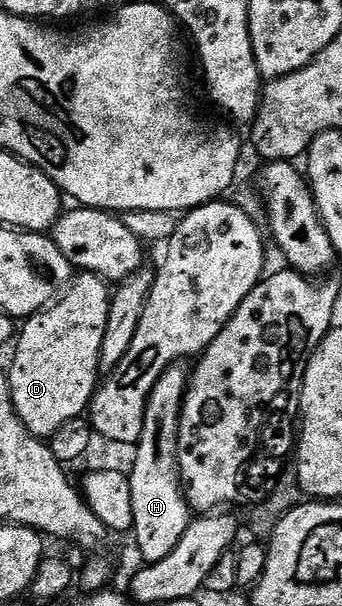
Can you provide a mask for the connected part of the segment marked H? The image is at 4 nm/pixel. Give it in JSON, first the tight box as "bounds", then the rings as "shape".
{"bounds":[130,364,194,563],"shape":[[[173,364],[164,371],[148,397],[144,423],[137,448],[137,459],[130,482],[130,499],[133,500],[133,526],[131,533],[136,534],[136,546],[144,557],[145,563],[166,560],[182,540],[186,528],[194,521],[193,511],[188,509],[184,492],[180,485],[180,471],[176,456],[176,435],[179,433],[180,406],[188,391],[190,377],[183,365]]]}

